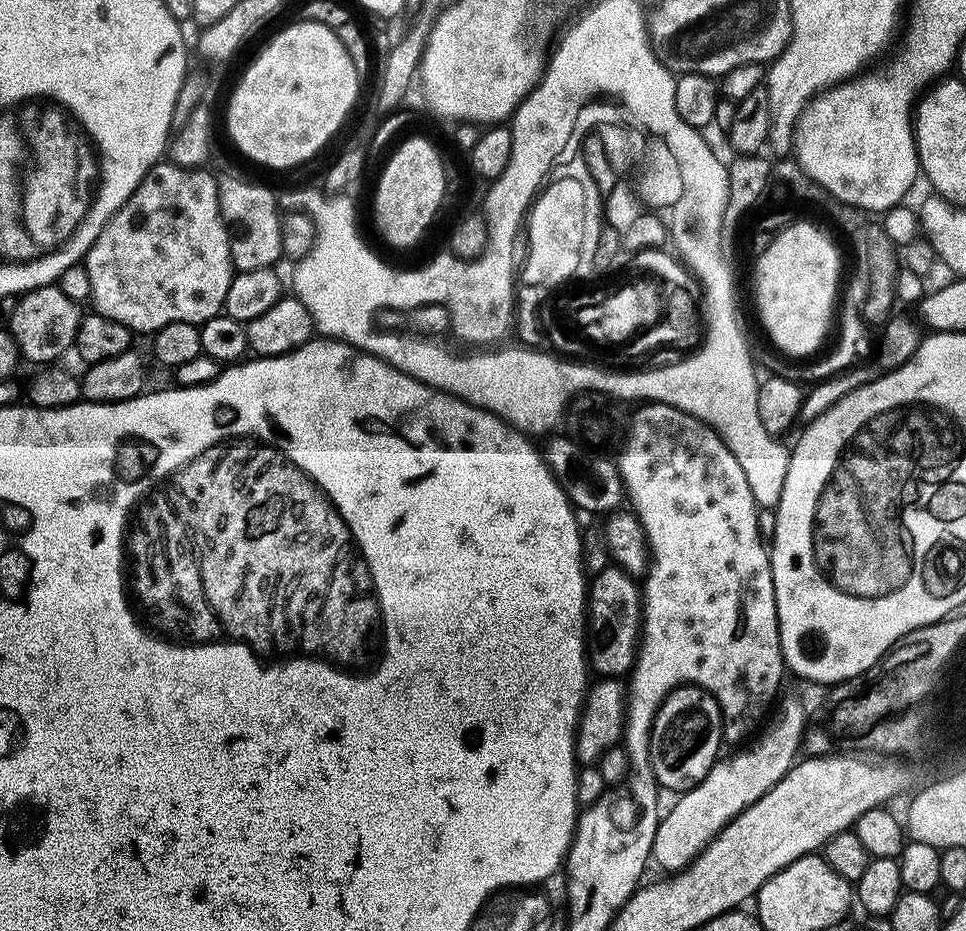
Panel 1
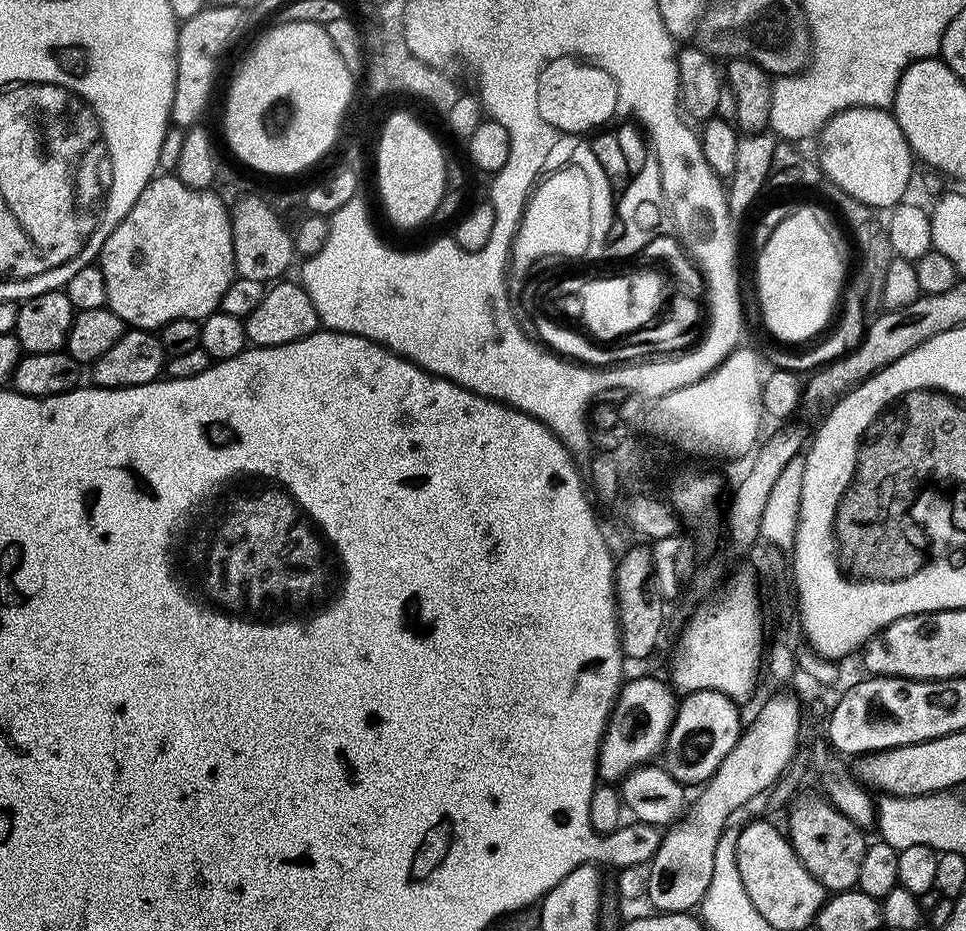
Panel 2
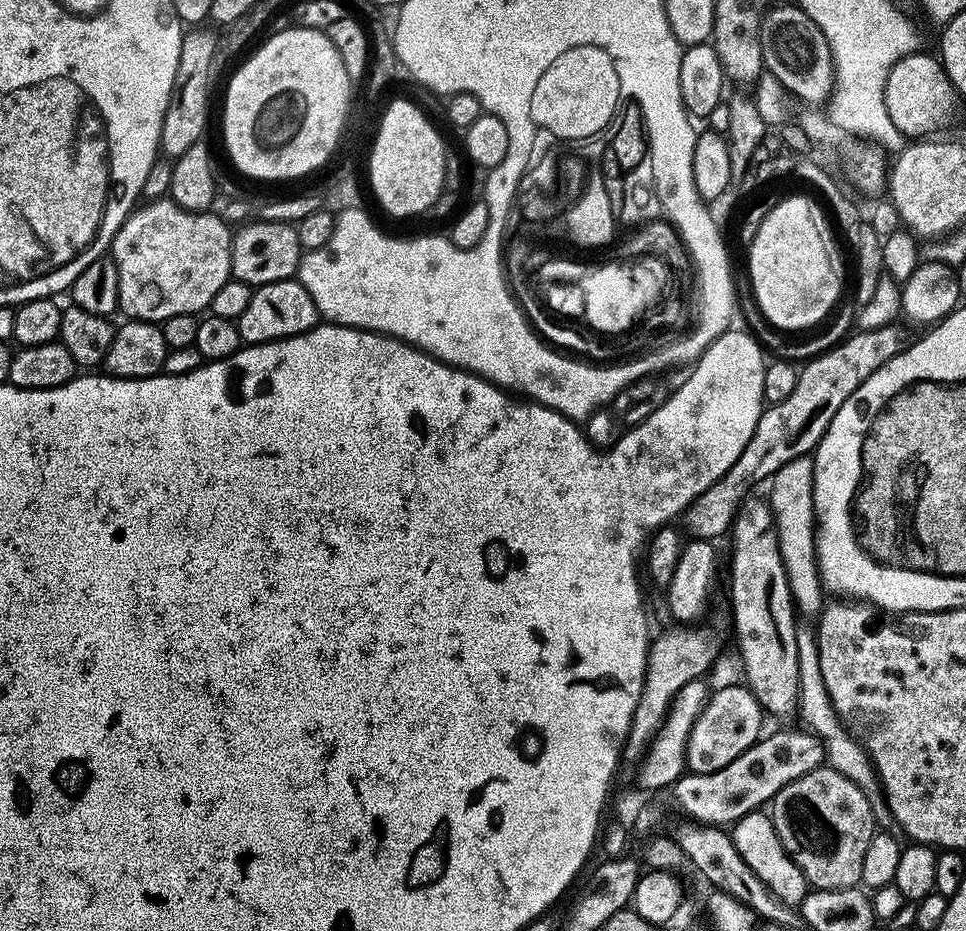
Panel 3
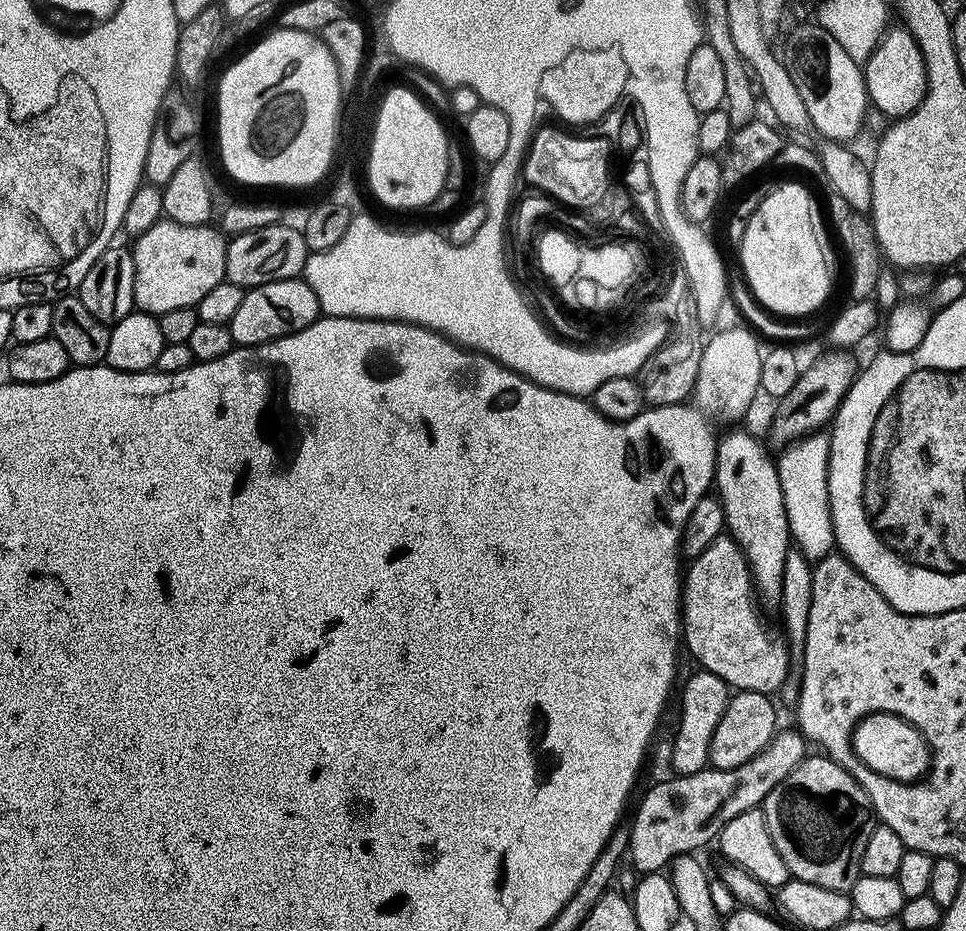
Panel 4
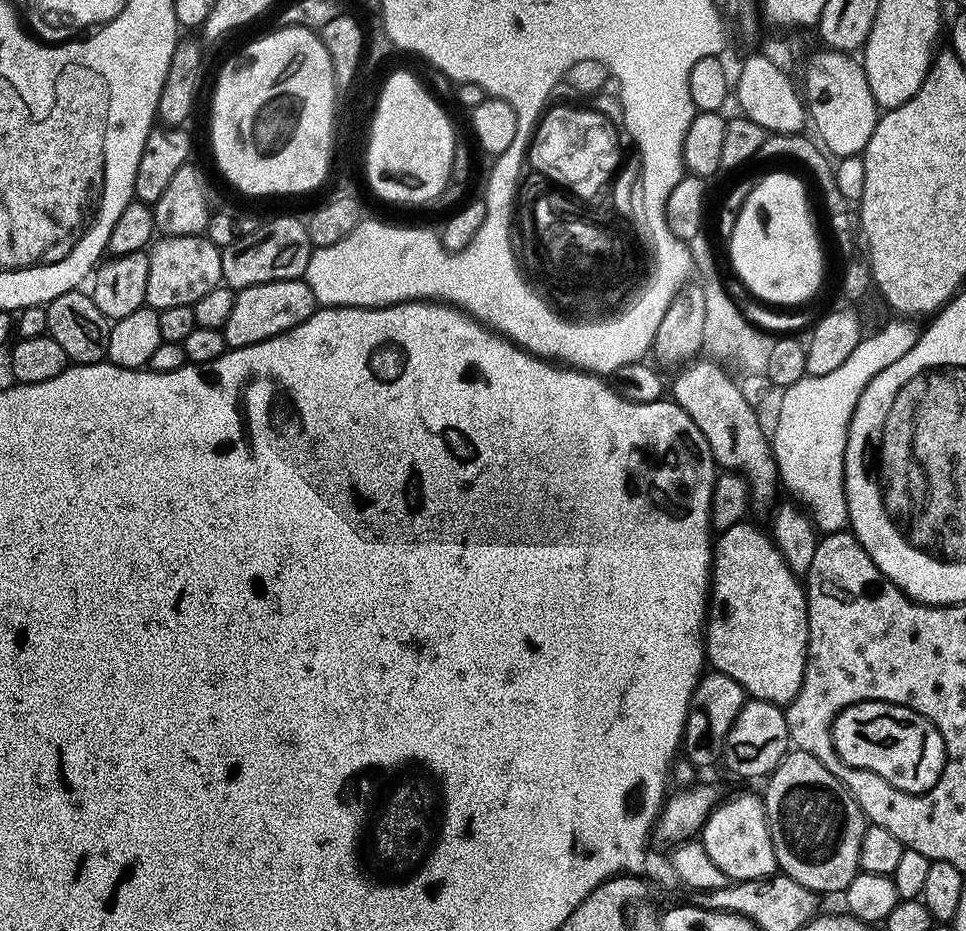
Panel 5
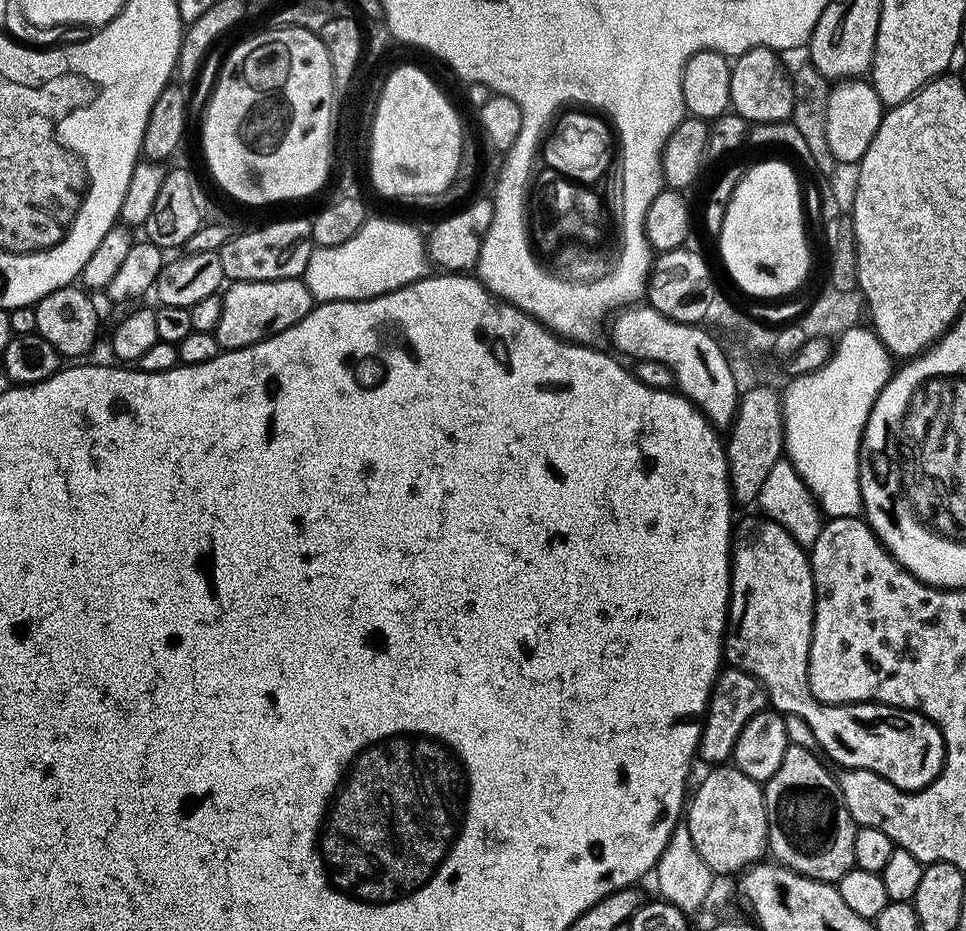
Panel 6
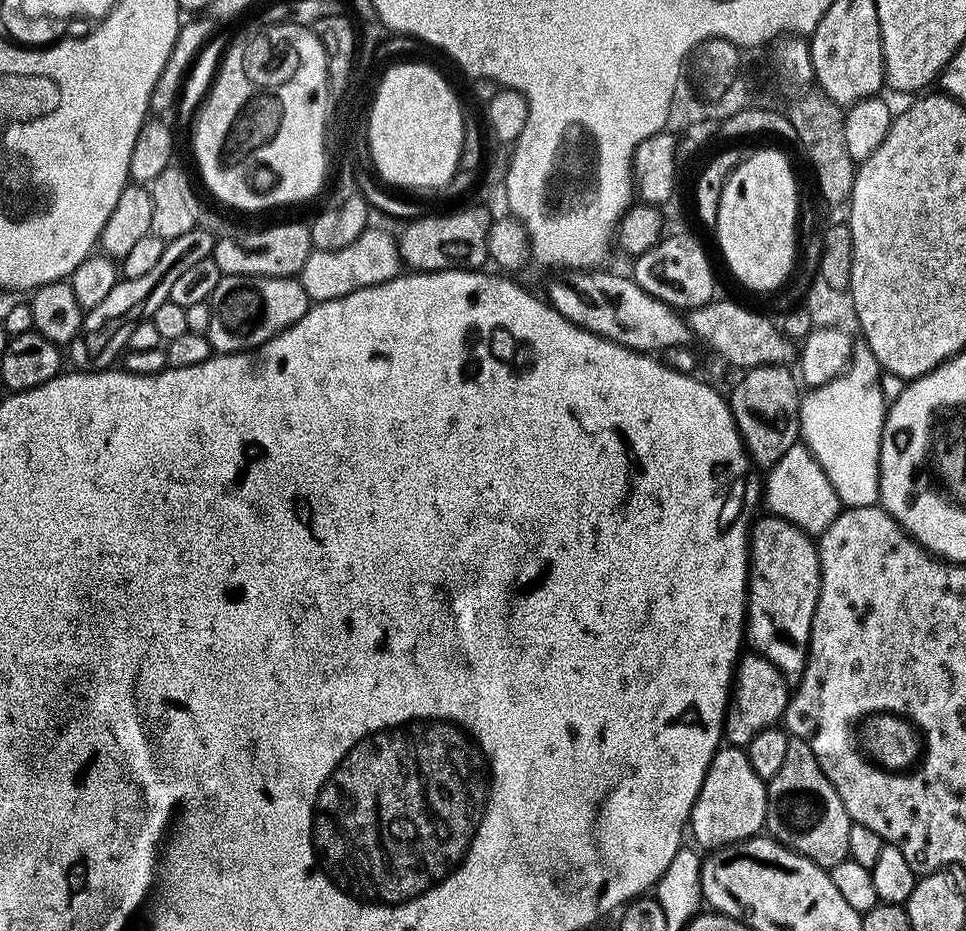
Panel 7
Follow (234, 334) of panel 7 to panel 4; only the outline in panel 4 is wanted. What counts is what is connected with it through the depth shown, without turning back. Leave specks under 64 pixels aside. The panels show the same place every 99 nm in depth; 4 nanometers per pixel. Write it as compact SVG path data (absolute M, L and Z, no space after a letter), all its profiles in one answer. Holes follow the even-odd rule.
M302 278L266 282L257 288L249 288L244 293L238 311L228 323L233 345L253 348L256 344L268 344L283 336L306 330L315 320L321 319L320 303Z

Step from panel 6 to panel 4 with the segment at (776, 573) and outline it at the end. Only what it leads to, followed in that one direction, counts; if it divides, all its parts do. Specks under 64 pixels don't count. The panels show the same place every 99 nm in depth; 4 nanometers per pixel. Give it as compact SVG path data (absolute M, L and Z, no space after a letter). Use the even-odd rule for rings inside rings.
M721 534L698 554L696 560L687 565L682 576L682 644L697 660L699 667L710 674L718 674L729 689L736 692L779 693L785 678L790 674L790 649L764 625L760 617L761 605L754 591L752 572L744 557L744 552L736 541L727 534ZM874 712L872 715L864 717L852 730L850 748L853 753L856 751L855 759L863 764L867 771L877 772L903 784L911 784L924 779L928 774L928 769L932 767L932 751L928 749L924 735L901 716L895 716L889 712Z

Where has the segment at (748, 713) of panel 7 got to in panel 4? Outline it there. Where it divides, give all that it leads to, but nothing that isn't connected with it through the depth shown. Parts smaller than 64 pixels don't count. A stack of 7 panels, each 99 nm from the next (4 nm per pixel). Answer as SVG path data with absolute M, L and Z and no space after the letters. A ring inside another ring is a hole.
M703 670L696 673L684 684L684 693L680 696L680 725L674 736L672 771L676 776L698 774L709 767L710 738L714 738L714 730L718 730L718 722L722 722L722 714L726 714L726 706L730 699L730 689L718 674L710 674Z

